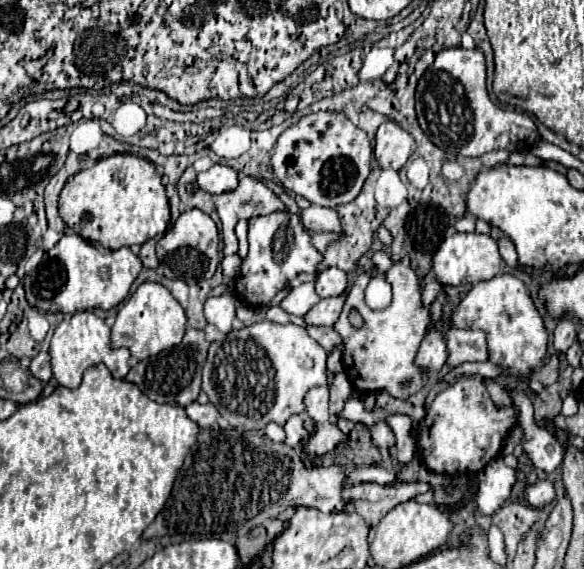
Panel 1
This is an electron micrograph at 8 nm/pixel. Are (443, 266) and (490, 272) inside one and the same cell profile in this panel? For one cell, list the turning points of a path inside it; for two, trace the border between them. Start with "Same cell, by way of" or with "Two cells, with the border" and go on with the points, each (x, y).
Same cell, by way of (443, 271), (462, 261)

